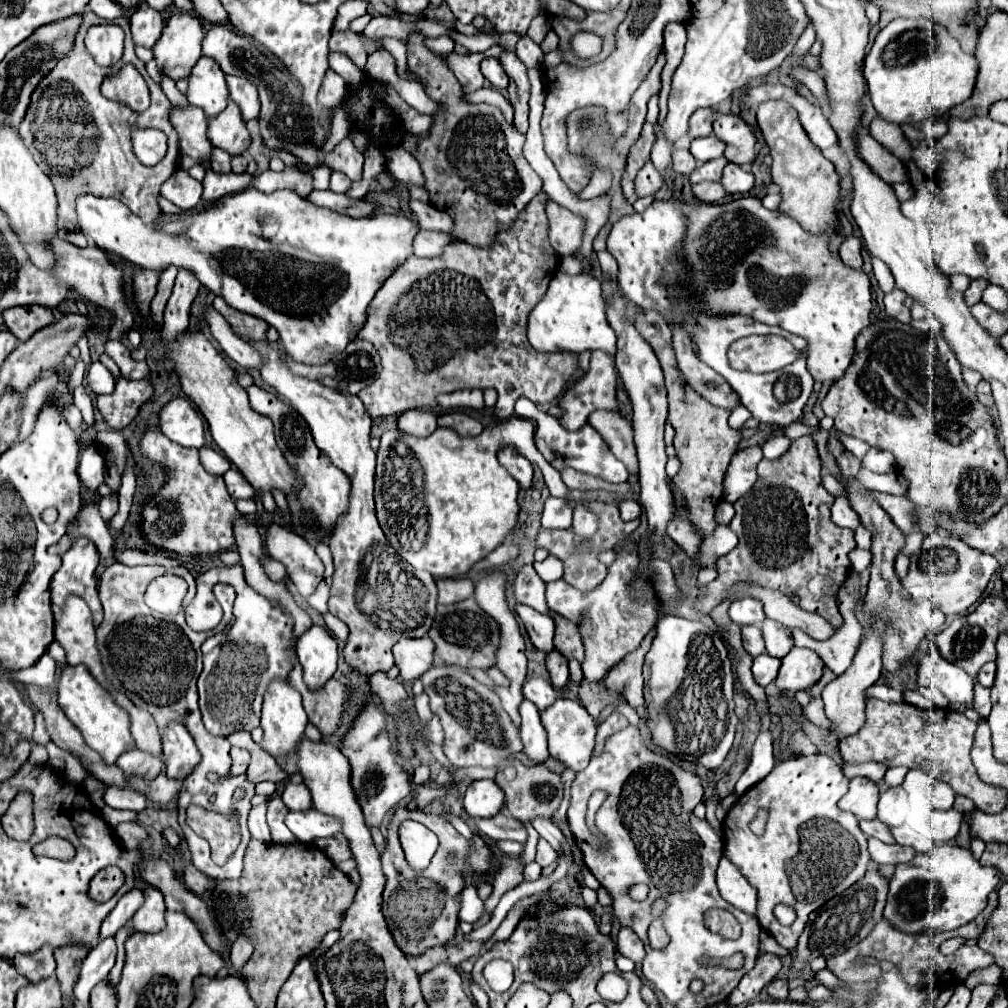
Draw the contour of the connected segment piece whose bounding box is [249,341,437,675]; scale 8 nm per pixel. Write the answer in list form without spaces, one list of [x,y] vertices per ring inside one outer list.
[[[249,341],[249,345],[263,357],[263,363],[257,367],[261,379],[301,413],[311,429],[315,445],[351,479],[349,511],[339,519],[339,525],[329,539],[335,561],[329,611],[349,627],[349,641],[343,649],[345,661],[367,675],[389,671],[395,665],[391,647],[397,639],[427,635],[435,617],[437,587],[427,571],[413,569],[395,549],[391,549],[377,523],[373,503],[375,451],[369,445],[371,417],[357,395],[341,393],[339,389],[291,373],[289,365],[269,341]]]

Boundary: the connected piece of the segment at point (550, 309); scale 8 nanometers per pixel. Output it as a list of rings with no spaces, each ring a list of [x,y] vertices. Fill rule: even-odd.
[[[557,271],[549,283],[545,297],[529,315],[527,337],[529,343],[543,353],[561,353],[561,351],[595,351],[615,353],[615,331],[605,319],[605,301],[601,297],[601,281],[589,273],[569,275]]]

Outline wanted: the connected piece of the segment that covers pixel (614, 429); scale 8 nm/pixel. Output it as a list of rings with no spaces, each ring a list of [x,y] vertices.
[[[607,409],[593,411],[589,415],[589,423],[601,433],[613,455],[627,465],[629,473],[637,473],[637,455],[635,455],[631,425],[617,411],[607,411]]]

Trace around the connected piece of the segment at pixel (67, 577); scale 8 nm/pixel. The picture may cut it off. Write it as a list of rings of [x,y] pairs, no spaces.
[[[75,519],[67,525],[67,535],[73,539],[73,543],[71,543],[71,549],[63,555],[63,565],[59,567],[59,571],[51,579],[51,601],[55,605],[63,605],[69,595],[79,595],[87,601],[87,605],[93,613],[95,625],[99,625],[103,621],[103,609],[101,609],[101,603],[97,597],[97,581],[95,581],[95,569],[99,565],[99,553],[97,553],[97,547],[93,545],[93,541],[89,537],[75,535],[75,525],[77,525]]]

